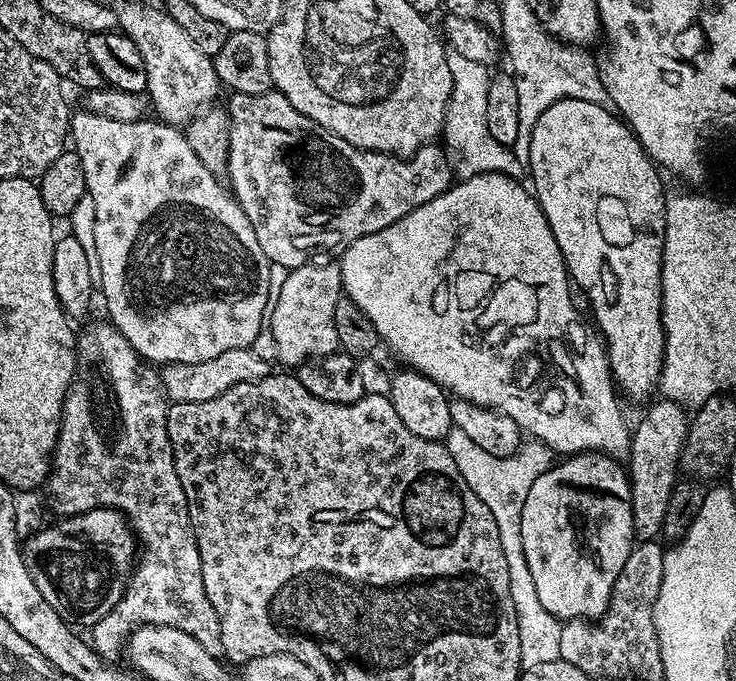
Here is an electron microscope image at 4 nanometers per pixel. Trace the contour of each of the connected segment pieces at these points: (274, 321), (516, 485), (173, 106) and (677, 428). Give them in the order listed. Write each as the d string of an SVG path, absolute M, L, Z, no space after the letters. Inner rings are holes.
M309 262L303 264L302 266L298 266L297 268L291 269L287 273L288 276L284 281L279 281L278 287L274 292L274 299L270 304L270 332L272 328L272 344L276 347L276 356L281 360L284 364L293 364L293 366L299 366L302 364L308 363L310 360L317 360L319 356L329 356L330 353L337 351L339 349L340 344L338 340L338 333L334 326L334 312L335 308L338 306L340 300L342 299L342 285L340 282L340 266L339 263L332 262L332 264L316 264L320 262Z
M452 430L446 437L446 447L450 458L454 458L454 466L466 478L470 490L478 494L482 502L494 514L494 522L498 522L498 530L502 538L502 554L506 554L506 566L515 566L516 563L524 560L522 550L522 534L520 533L520 515L522 506L526 502L526 494L530 494L530 486L546 470L550 470L554 463L554 453L539 442L524 442L513 456L495 456L486 454L486 450L474 446L466 434ZM532 443L532 444L528 444Z
M124 4L119 6L118 13L119 27L142 54L148 71L146 95L155 115L166 124L187 125L197 111L195 108L203 100L212 100L222 92L220 79L212 65L212 57L202 54L202 50L194 46L193 40L186 35L186 30L182 30L182 26L178 26L178 22L174 22L174 18L170 18L163 7Z
M660 398L660 401L641 418L640 425L637 428L635 425L631 433L632 447L629 448L626 457L626 471L632 486L632 531L641 541L656 540L664 519L670 515L670 494L682 472L680 455L688 437L689 423L690 416L684 405L675 404L667 398Z

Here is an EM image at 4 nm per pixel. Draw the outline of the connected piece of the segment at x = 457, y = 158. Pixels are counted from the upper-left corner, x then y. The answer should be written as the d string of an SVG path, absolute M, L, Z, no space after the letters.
M448 52L448 61L450 62L450 78L452 79L452 93L450 94L450 102L448 103L448 117L444 119L442 129L442 138L446 143L447 151L450 153L450 163L457 177L477 176L483 172L497 172L498 174L506 174L507 176L515 176L517 178L525 175L525 165L518 159L516 153L512 151L507 144L499 144L497 140L490 134L490 126L486 124L486 94L488 93L488 82L490 72L485 65L474 62L471 58L466 58L466 54L458 54L457 52Z

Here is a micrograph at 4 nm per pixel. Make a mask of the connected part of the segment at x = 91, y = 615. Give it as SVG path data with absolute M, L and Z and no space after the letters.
M92 508L89 512L81 512L78 516L60 518L57 521L57 524L52 524L49 528L44 526L32 532L23 541L26 570L30 578L34 578L34 586L38 586L42 598L46 598L50 606L54 606L56 613L67 624L88 630L114 610L114 606L123 598L138 560L138 541L128 517L114 508Z

